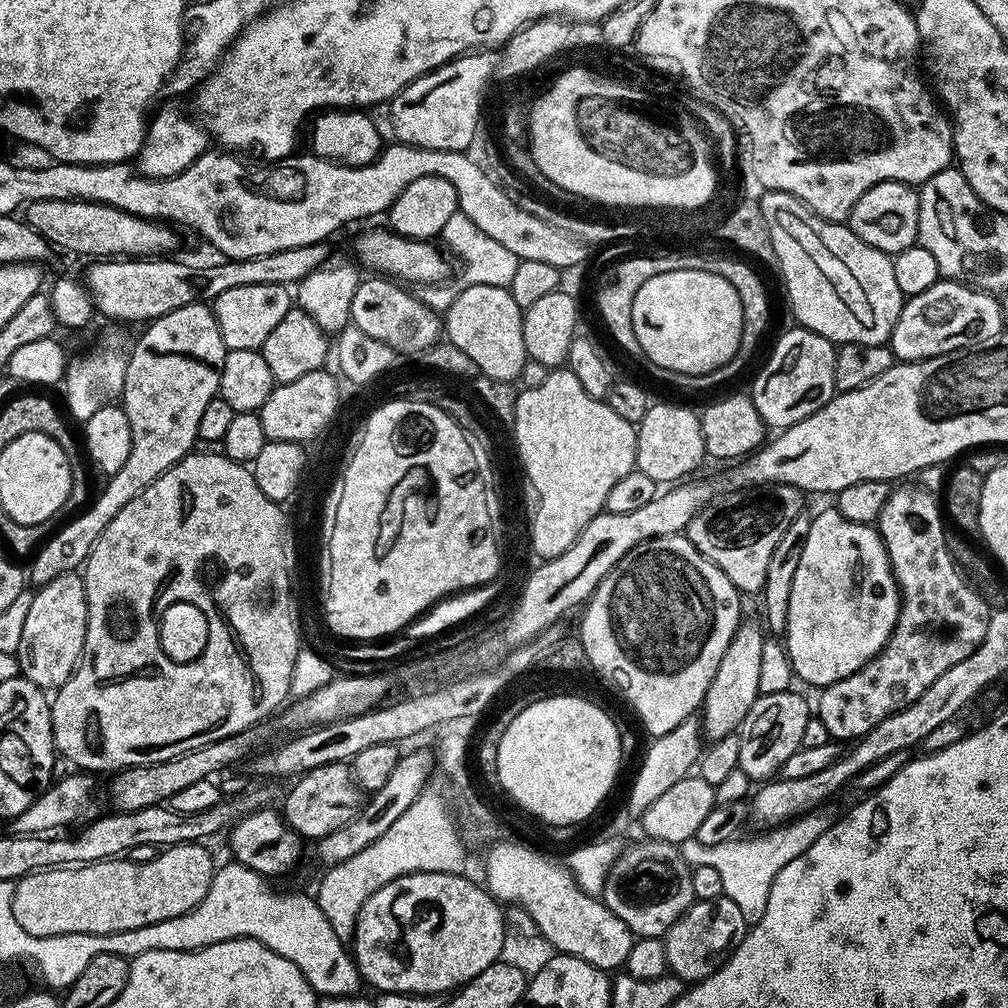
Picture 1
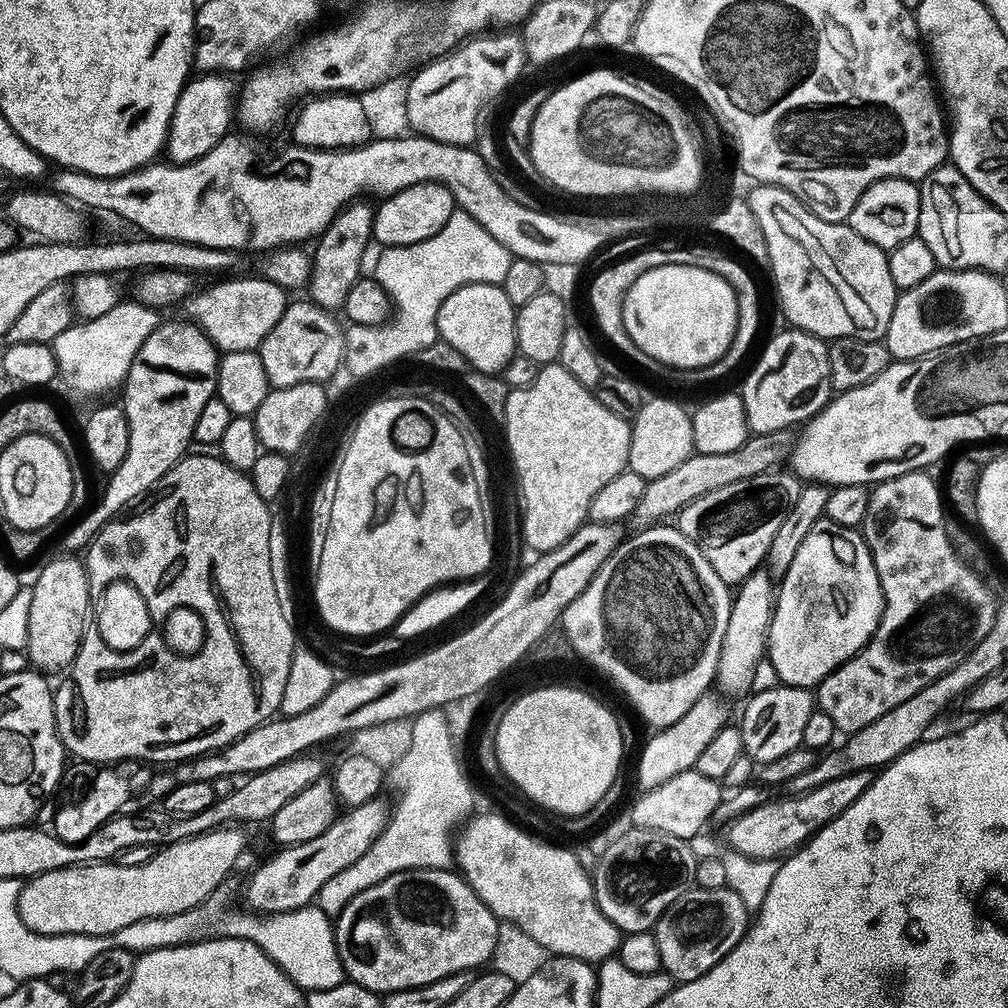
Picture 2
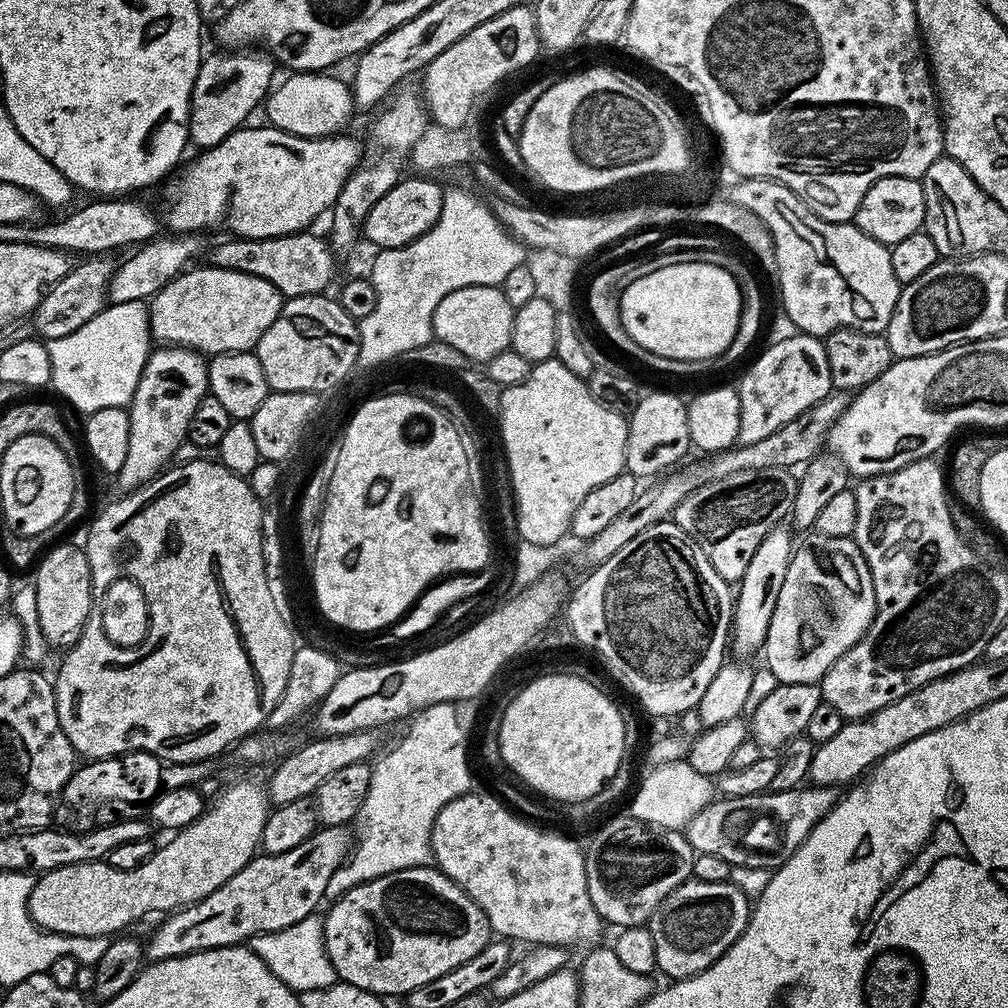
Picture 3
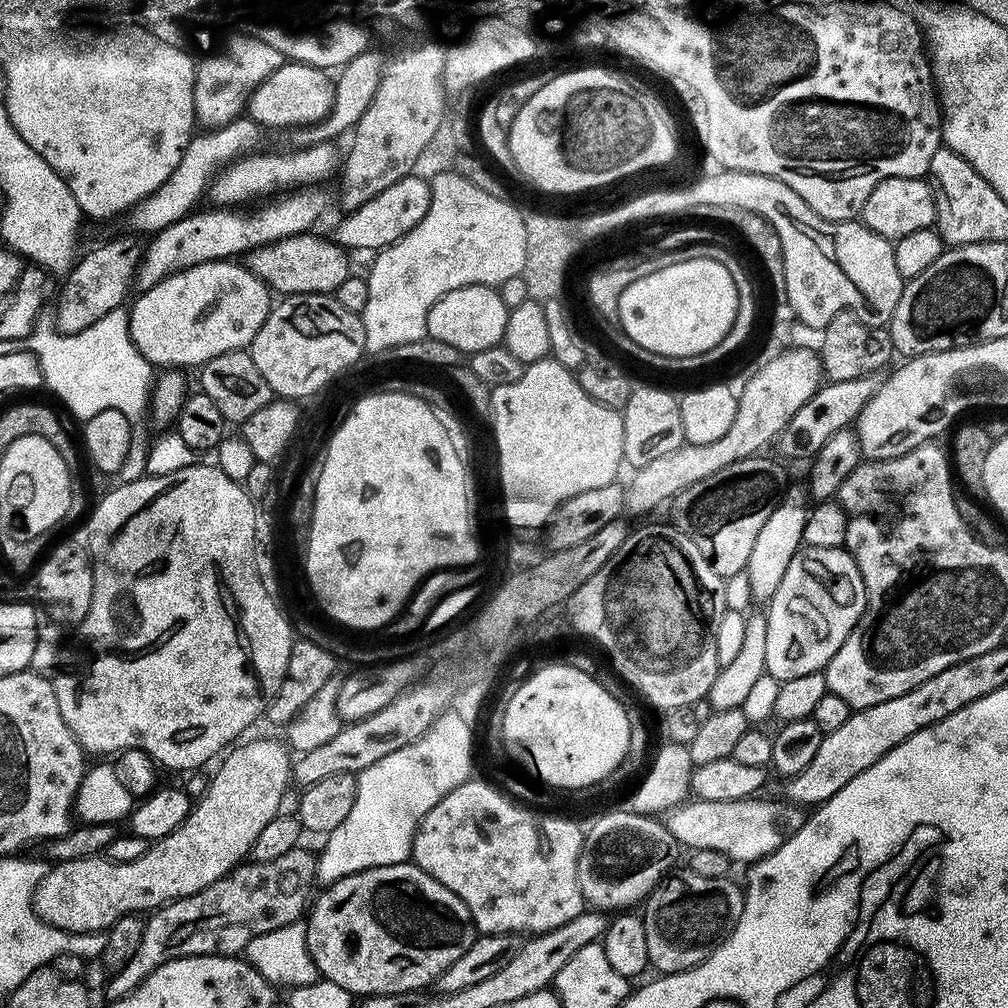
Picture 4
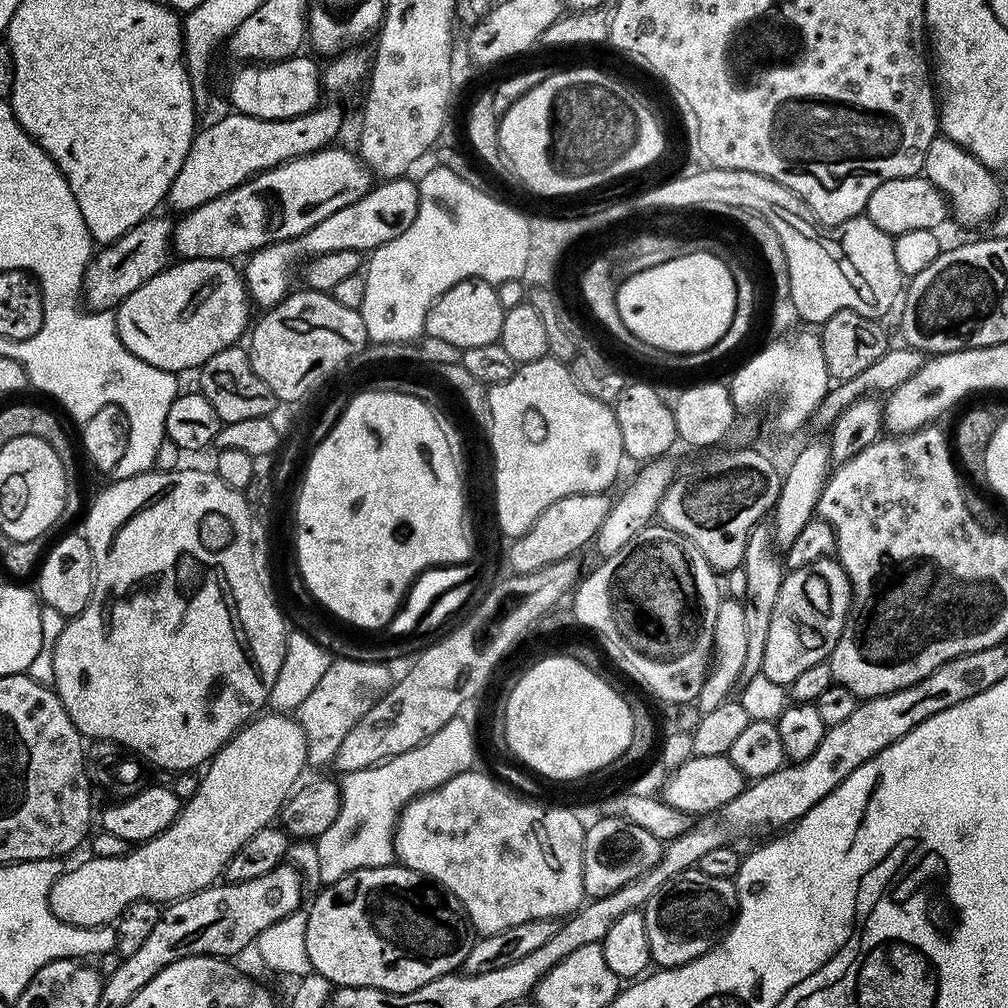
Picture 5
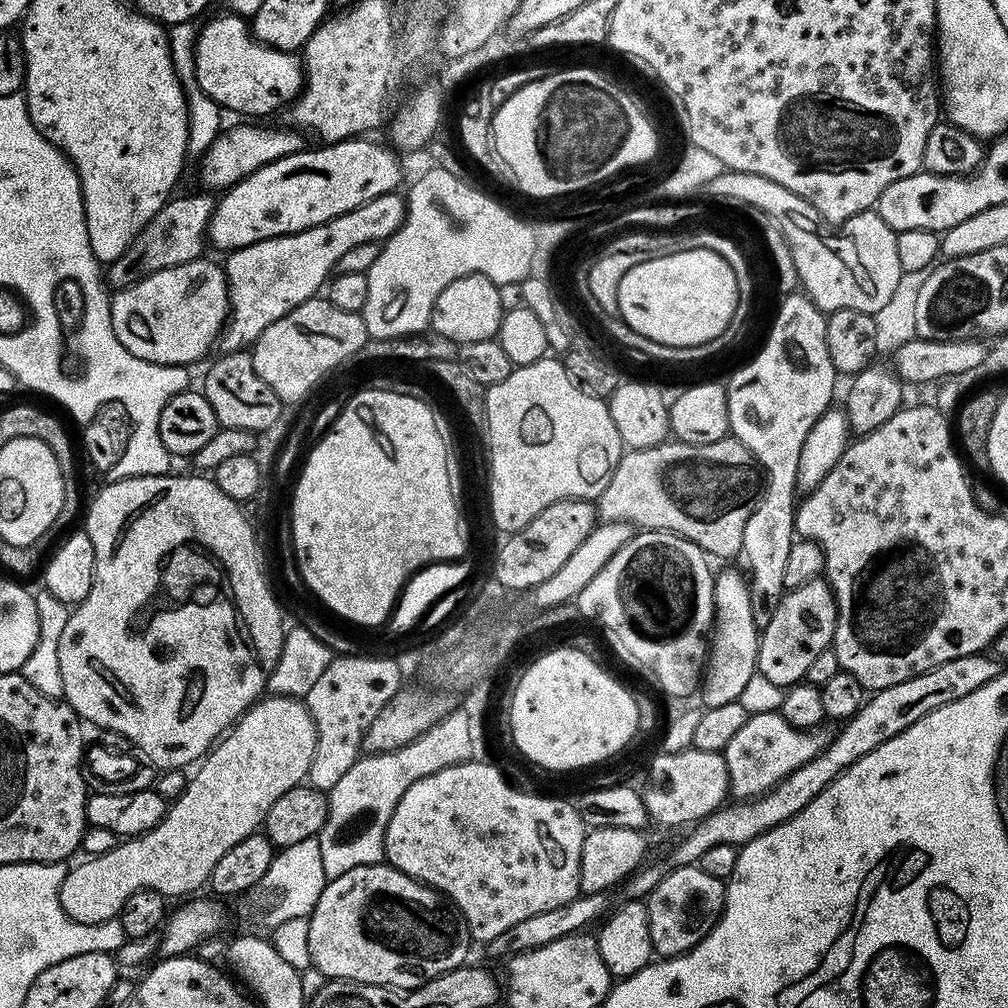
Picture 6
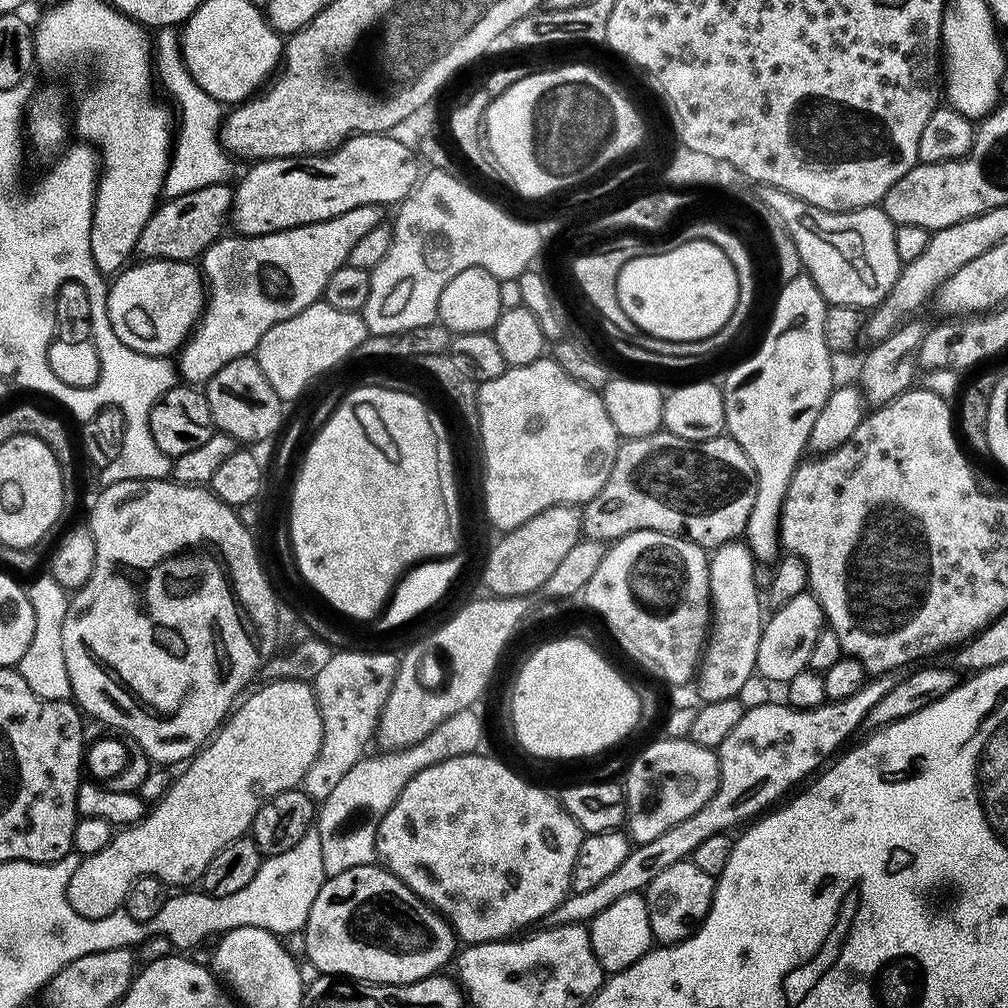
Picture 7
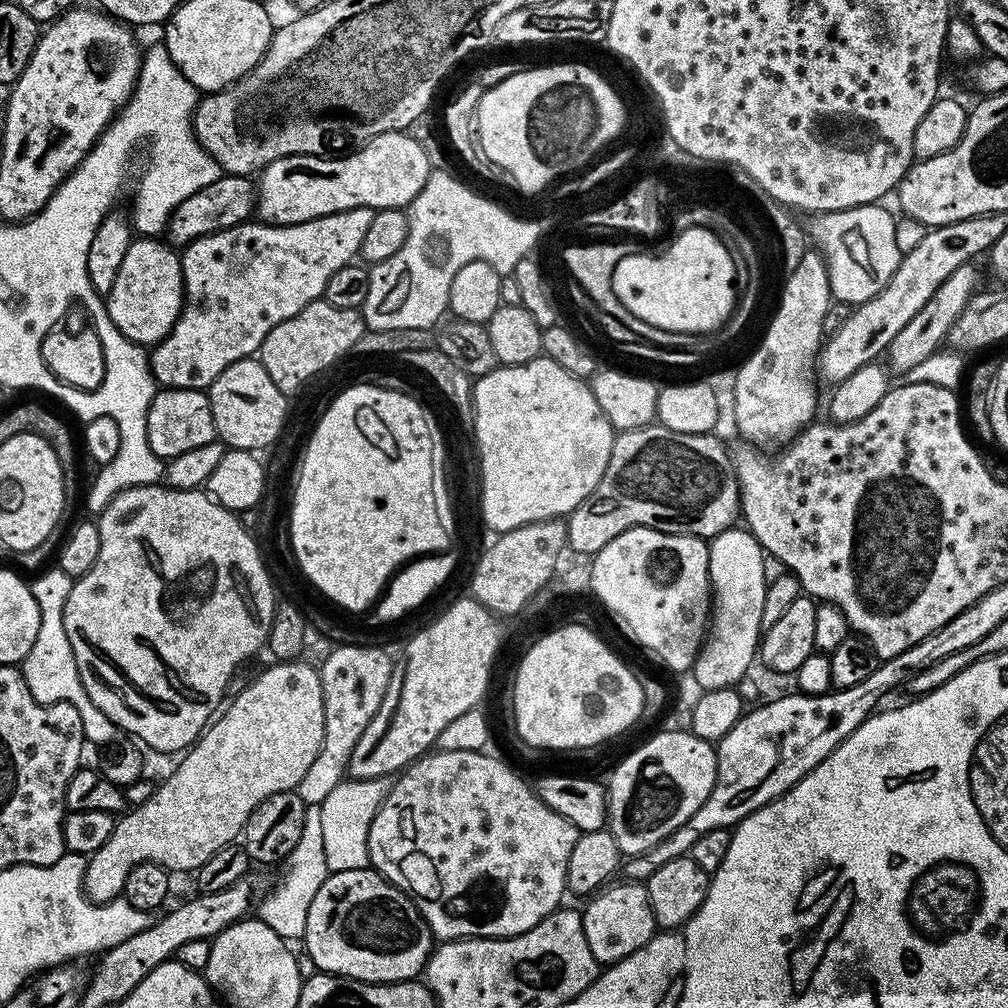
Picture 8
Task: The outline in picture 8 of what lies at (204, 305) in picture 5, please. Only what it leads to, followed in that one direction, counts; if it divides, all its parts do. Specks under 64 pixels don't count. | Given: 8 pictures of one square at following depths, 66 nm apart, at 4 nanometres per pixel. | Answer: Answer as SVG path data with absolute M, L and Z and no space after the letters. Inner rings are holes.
M133 239L126 250L126 258L122 258L122 266L118 266L118 278L114 278L114 286L106 294L108 313L118 326L118 330L128 340L141 346L155 346L165 340L184 309L184 266L182 256L175 247L169 246L163 239Z

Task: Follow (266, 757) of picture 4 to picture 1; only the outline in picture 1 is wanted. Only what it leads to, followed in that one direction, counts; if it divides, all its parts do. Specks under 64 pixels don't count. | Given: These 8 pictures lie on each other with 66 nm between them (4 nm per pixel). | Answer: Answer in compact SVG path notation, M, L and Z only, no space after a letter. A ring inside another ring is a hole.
M203 843L174 844L171 848L157 851L154 862L135 864L127 858L99 860L96 864L83 866L51 867L31 872L15 881L12 889L14 918L26 934L35 936L61 936L62 934L114 934L126 930L138 930L170 918L186 914L210 890L214 863L212 856L204 849Z

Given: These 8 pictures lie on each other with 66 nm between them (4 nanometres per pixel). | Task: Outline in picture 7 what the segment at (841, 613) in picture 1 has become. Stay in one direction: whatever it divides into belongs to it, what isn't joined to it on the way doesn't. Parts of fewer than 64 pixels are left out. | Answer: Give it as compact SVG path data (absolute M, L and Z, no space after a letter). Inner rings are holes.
M808 590L790 598L790 602L779 605L773 612L776 613L769 620L767 617L760 630L755 675L769 682L787 682L809 667L808 659L820 640L820 631L825 631L826 621L820 603Z

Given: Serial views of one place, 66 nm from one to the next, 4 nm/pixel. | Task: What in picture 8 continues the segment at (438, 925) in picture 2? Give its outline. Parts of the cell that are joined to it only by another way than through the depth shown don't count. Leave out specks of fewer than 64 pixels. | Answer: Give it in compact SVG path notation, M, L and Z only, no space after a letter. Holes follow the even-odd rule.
M371 866L362 869L342 870L340 873L331 873L325 878L325 881L322 882L321 889L318 890L318 894L314 896L313 902L310 903L302 944L308 947L308 956L317 964L315 967L319 971L329 973L333 976L342 976L349 980L363 980L365 984L398 984L405 980L416 980L423 973L424 966L428 962L428 957L434 951L432 931L428 929L428 923L420 916L420 912L416 909L412 897L408 893L395 888L387 878L381 876Z

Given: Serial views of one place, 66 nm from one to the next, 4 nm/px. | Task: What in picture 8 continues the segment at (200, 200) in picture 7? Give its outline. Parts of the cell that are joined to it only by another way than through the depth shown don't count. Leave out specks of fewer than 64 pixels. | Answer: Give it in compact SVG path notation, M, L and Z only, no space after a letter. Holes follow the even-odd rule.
M221 174L218 182L198 190L198 194L190 194L186 202L173 210L166 227L167 243L172 246L187 246L203 236L245 223L251 217L248 215L253 215L257 195L257 189L249 177Z

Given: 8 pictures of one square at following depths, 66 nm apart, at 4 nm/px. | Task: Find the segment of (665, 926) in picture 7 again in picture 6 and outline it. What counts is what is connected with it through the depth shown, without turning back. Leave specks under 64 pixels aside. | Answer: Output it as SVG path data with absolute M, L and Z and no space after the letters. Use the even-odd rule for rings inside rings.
M698 866L668 871L662 882L658 882L658 886L654 886L652 893L646 897L653 953L660 958L681 956L698 946L698 942L714 930L724 912L725 887L725 881L714 878L714 874L706 874L706 870Z

